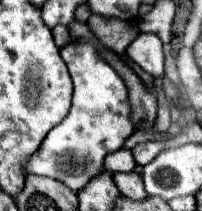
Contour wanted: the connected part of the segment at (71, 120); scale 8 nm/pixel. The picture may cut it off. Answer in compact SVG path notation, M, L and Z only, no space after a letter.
M69 42L65 48L61 48L61 58L65 60L73 78L73 106L65 120L47 134L41 148L29 158L27 170L29 174L55 178L67 184L71 190L79 192L93 176L103 170L103 158L119 150L133 134L129 120L131 108L121 76L99 56L91 42Z

